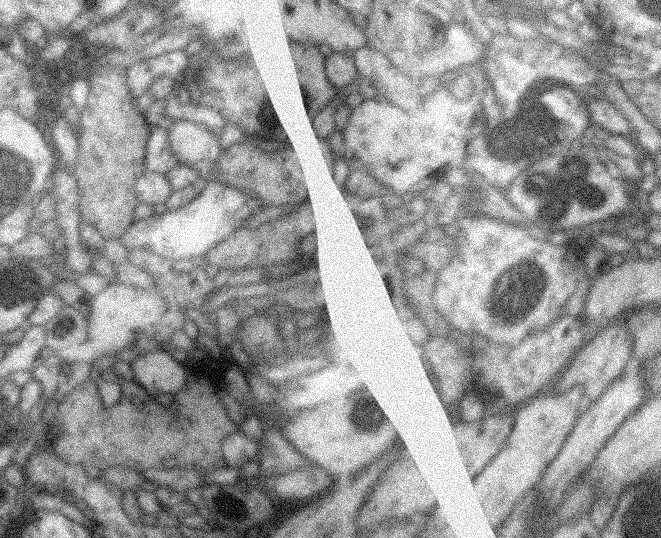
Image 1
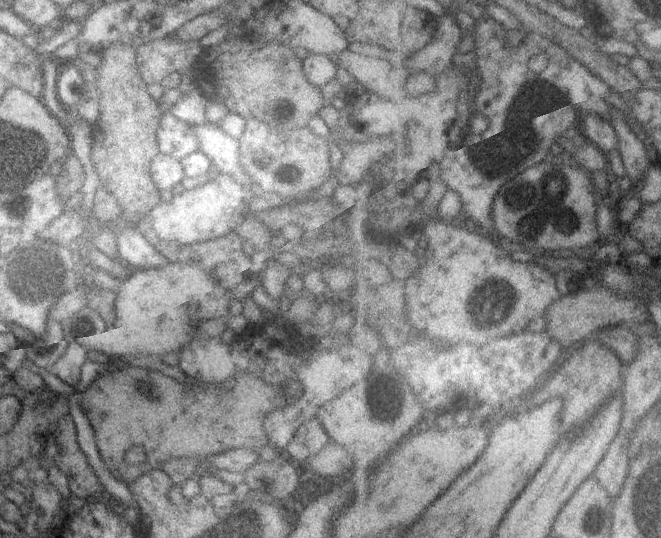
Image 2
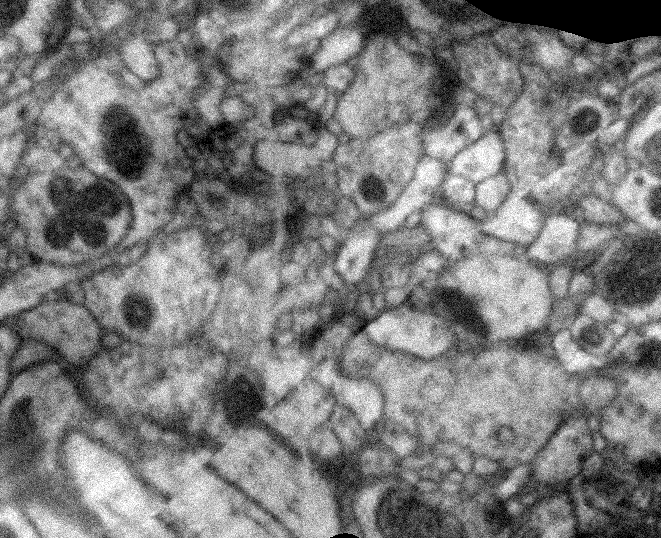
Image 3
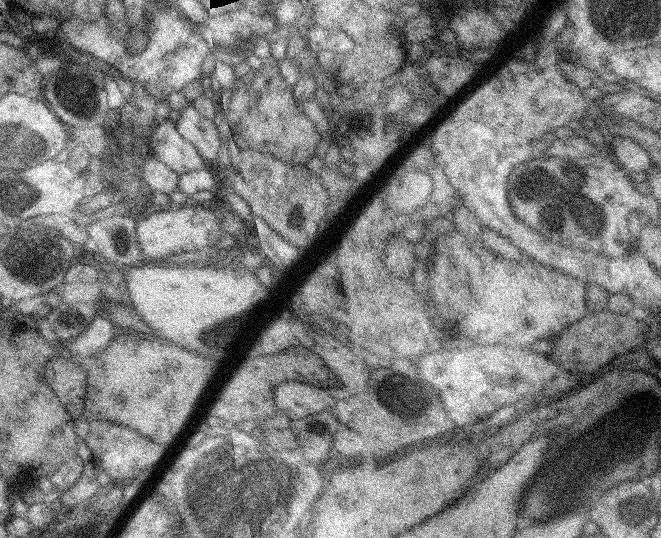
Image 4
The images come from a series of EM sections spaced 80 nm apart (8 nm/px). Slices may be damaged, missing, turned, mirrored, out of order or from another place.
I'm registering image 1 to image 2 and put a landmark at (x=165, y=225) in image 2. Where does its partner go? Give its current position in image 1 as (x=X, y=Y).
(x=148, y=240)

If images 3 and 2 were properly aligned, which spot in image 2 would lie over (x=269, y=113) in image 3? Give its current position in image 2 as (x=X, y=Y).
(x=395, y=93)

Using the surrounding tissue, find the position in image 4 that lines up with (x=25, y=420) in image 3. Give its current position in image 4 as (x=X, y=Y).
(x=629, y=409)

